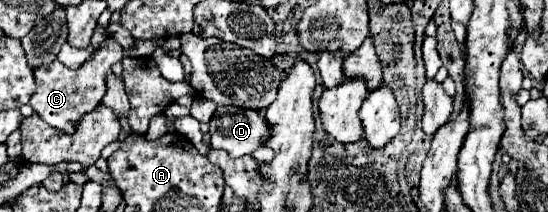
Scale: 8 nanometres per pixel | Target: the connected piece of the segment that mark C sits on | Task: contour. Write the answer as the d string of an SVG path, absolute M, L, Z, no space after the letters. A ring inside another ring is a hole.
M106 37L100 47L84 61L78 69L68 69L60 61L52 61L50 65L40 65L34 69L36 79L36 93L30 99L32 109L48 123L62 131L70 129L70 121L82 119L86 113L98 107L106 93L106 73L112 69L114 63L120 63L124 57L122 45L114 37Z

